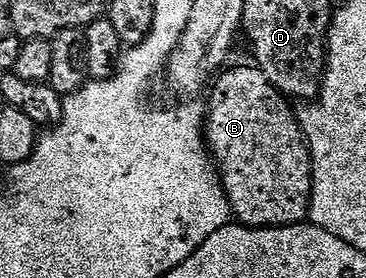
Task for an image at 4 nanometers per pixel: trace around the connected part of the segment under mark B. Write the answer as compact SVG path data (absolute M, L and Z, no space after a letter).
M256 66L226 67L212 81L212 88L209 108L207 104L203 116L203 135L219 169L219 179L225 187L232 215L246 228L282 228L288 224L302 223L311 212L313 159L294 105L282 101L280 90Z

